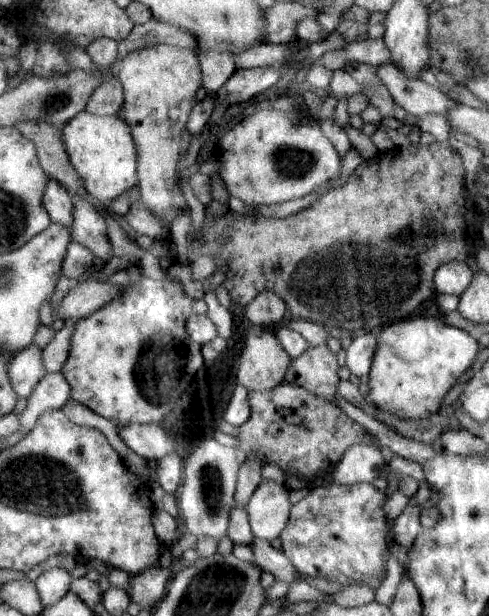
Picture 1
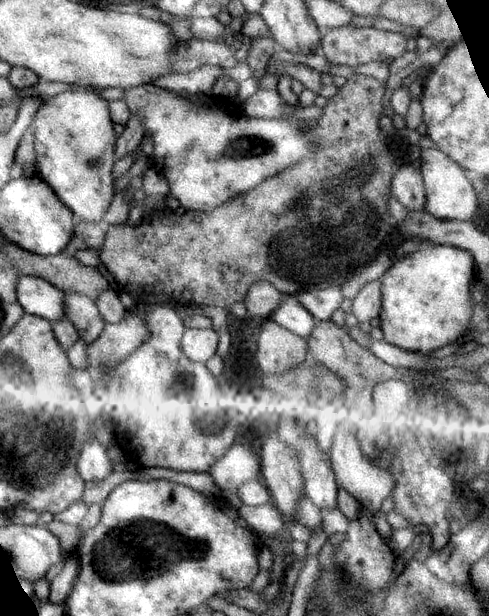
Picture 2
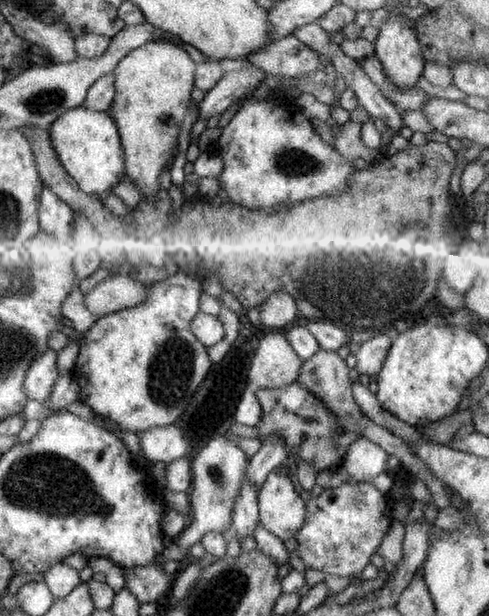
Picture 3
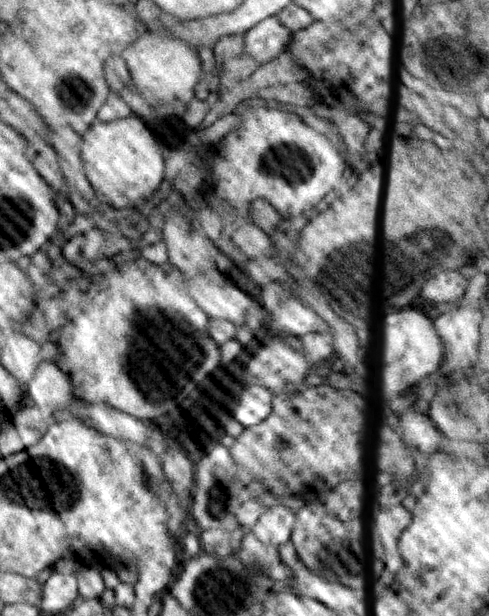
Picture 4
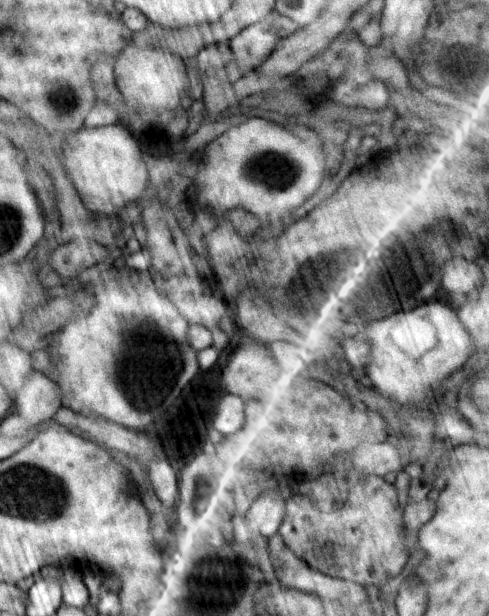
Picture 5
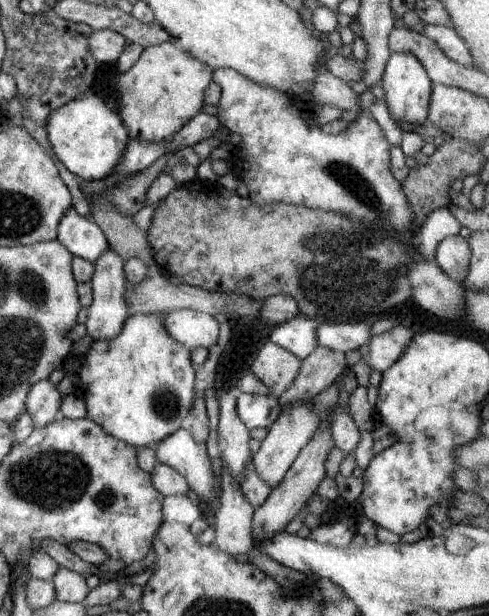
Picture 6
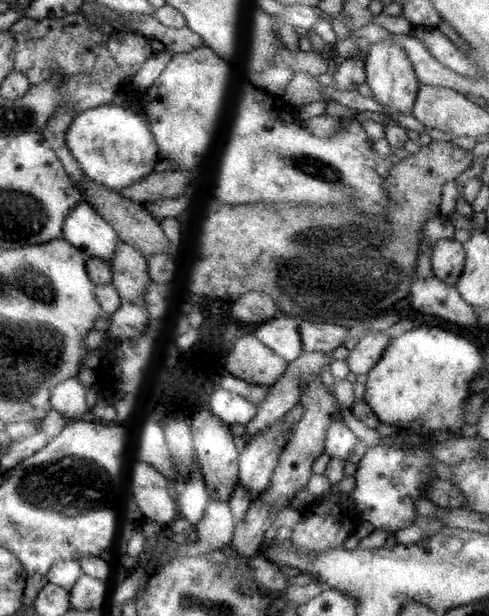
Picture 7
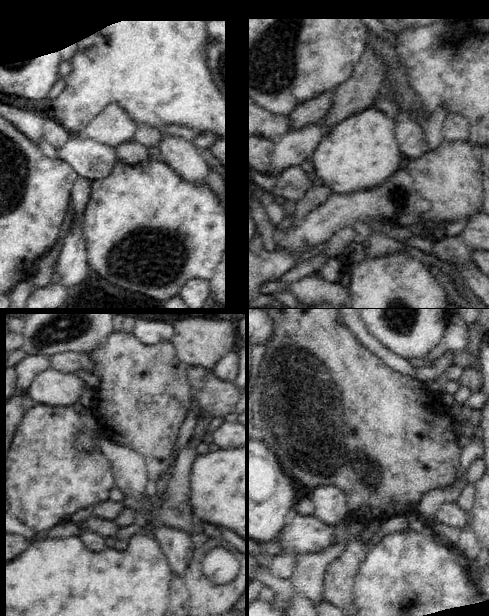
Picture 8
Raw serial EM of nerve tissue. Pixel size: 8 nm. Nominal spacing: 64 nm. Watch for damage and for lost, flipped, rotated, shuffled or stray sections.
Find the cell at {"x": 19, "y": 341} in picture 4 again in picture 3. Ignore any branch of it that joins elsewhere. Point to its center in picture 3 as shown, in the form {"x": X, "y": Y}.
{"x": 41, "y": 377}

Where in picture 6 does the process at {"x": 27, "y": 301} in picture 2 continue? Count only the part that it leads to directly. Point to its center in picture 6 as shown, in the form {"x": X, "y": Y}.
{"x": 80, "y": 236}

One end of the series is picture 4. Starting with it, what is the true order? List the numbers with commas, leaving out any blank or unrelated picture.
4, 5, 8, 1, 3, 2, 7, 6

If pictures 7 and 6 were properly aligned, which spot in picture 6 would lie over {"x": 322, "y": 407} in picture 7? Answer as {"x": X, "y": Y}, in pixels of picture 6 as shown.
{"x": 333, "y": 409}

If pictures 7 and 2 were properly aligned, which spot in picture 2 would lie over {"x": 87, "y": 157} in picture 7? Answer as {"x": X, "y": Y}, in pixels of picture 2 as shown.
{"x": 14, "y": 233}

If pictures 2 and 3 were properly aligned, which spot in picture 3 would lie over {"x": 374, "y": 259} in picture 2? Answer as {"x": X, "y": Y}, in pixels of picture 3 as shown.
{"x": 401, "y": 319}

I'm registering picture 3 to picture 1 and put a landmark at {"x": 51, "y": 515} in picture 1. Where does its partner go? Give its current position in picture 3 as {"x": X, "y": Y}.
{"x": 60, "y": 515}

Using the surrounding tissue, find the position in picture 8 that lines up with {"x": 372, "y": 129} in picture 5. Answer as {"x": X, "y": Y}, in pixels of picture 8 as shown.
{"x": 464, "y": 388}

